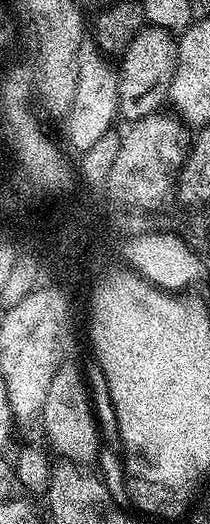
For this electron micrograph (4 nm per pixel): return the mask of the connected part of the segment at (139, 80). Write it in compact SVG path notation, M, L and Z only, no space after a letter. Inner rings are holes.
M148 25L134 35L128 50L119 58L120 65L118 61L118 113L121 118L135 123L151 113L161 112L163 105L160 104L170 97L179 50L177 38L157 25Z

